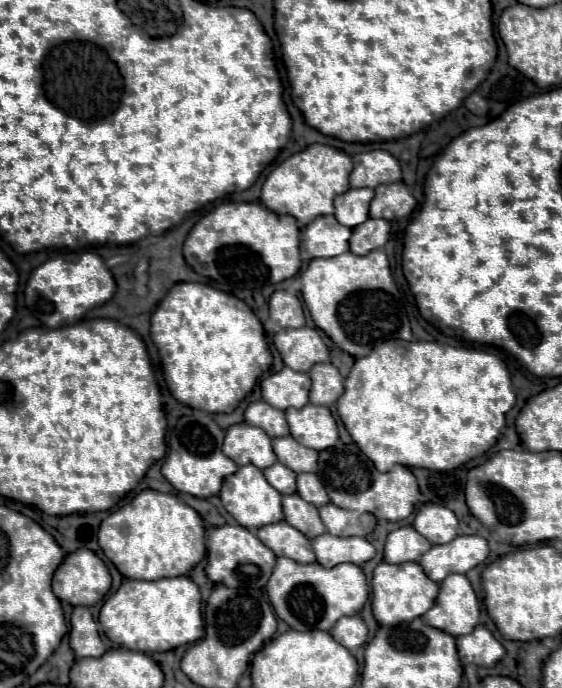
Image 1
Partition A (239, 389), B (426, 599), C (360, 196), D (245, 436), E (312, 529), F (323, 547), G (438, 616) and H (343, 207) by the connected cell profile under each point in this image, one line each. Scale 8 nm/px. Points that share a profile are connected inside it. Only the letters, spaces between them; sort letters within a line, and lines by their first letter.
A
B
C H
D
E
F
G

